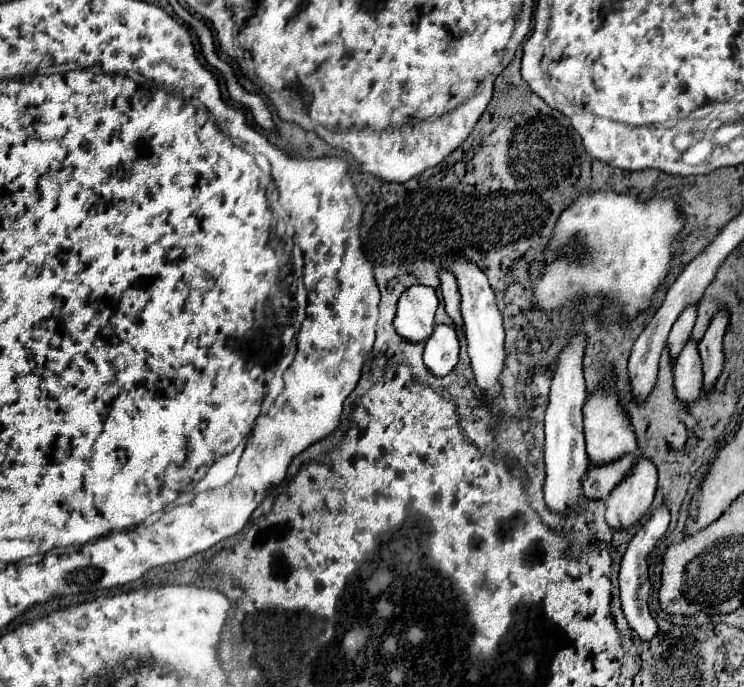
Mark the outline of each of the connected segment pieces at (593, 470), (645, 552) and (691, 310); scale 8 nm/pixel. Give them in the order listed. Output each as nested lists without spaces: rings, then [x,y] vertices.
[[[627,453],[611,463],[591,463],[587,473],[583,475],[583,495],[589,499],[605,499],[607,493],[629,473],[635,463],[635,455]]]
[[[659,505],[651,517],[647,517],[641,527],[637,529],[635,537],[631,539],[623,559],[621,559],[621,567],[619,567],[619,599],[621,599],[621,609],[625,613],[625,619],[629,623],[629,627],[639,635],[641,641],[651,641],[657,633],[657,621],[651,617],[649,613],[649,595],[651,595],[651,583],[647,577],[647,569],[649,569],[649,553],[655,547],[655,543],[663,537],[663,533],[669,527],[669,509],[667,505]]]
[[[687,305],[681,315],[677,317],[671,333],[669,333],[669,351],[671,357],[675,359],[675,353],[679,353],[679,349],[683,349],[683,341],[687,341],[687,337],[691,337],[691,329],[695,323],[695,315],[697,315],[697,305]]]

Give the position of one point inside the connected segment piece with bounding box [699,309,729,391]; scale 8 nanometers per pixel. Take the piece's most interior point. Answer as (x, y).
(711, 349)

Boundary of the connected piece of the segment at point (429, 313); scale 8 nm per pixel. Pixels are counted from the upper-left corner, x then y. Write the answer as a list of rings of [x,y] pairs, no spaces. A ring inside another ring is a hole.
[[[409,287],[397,305],[395,329],[407,341],[427,341],[435,329],[435,311],[439,299],[433,287]]]

